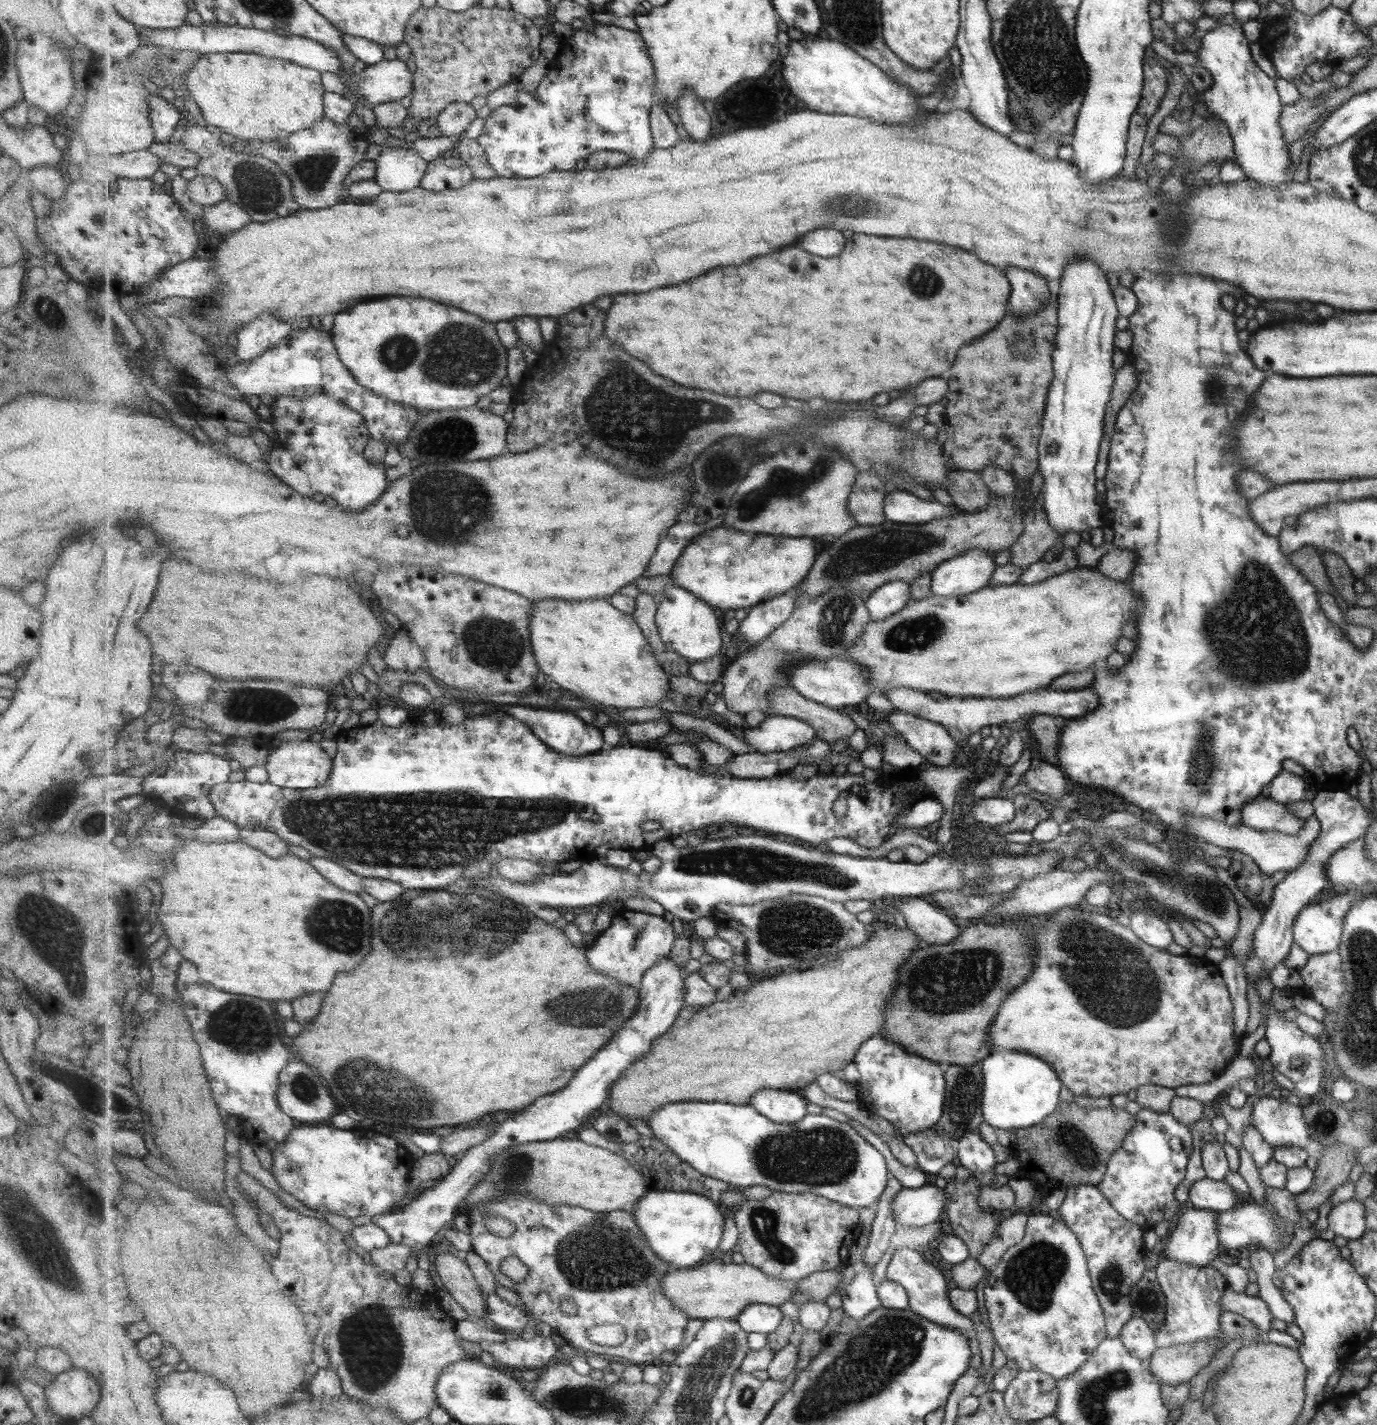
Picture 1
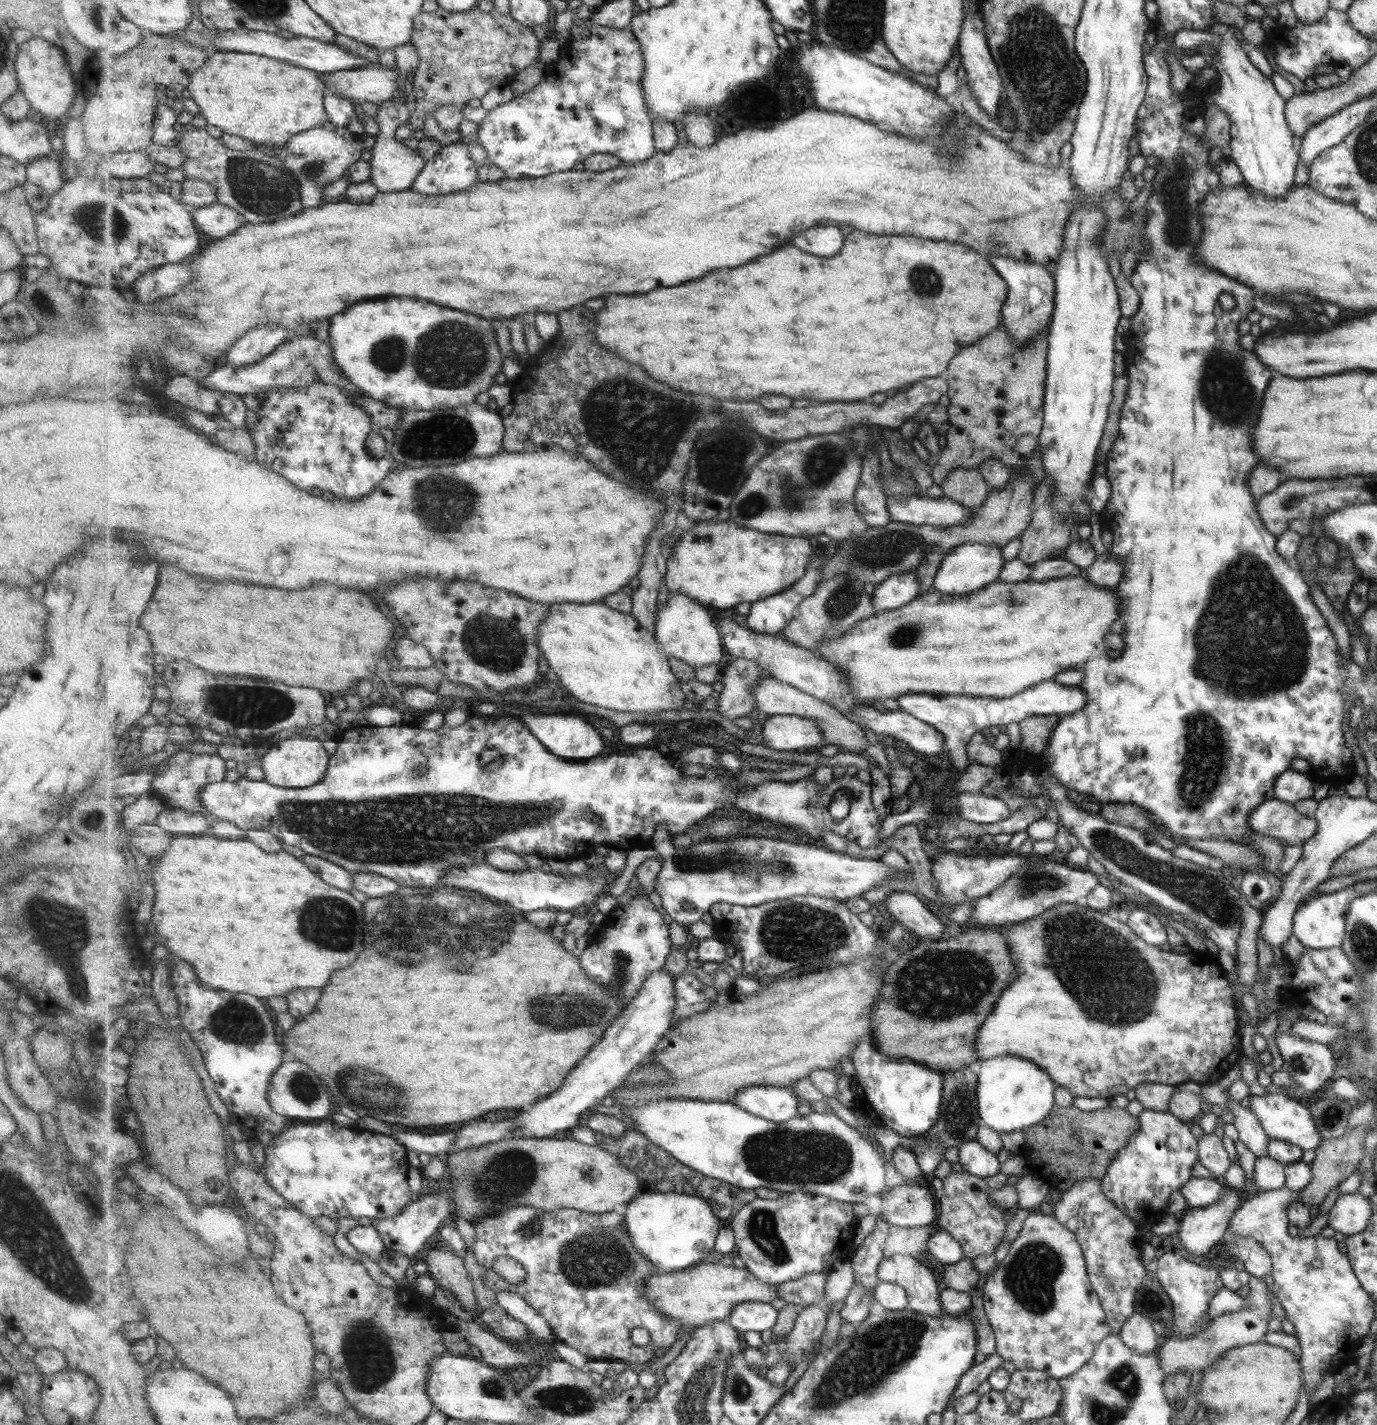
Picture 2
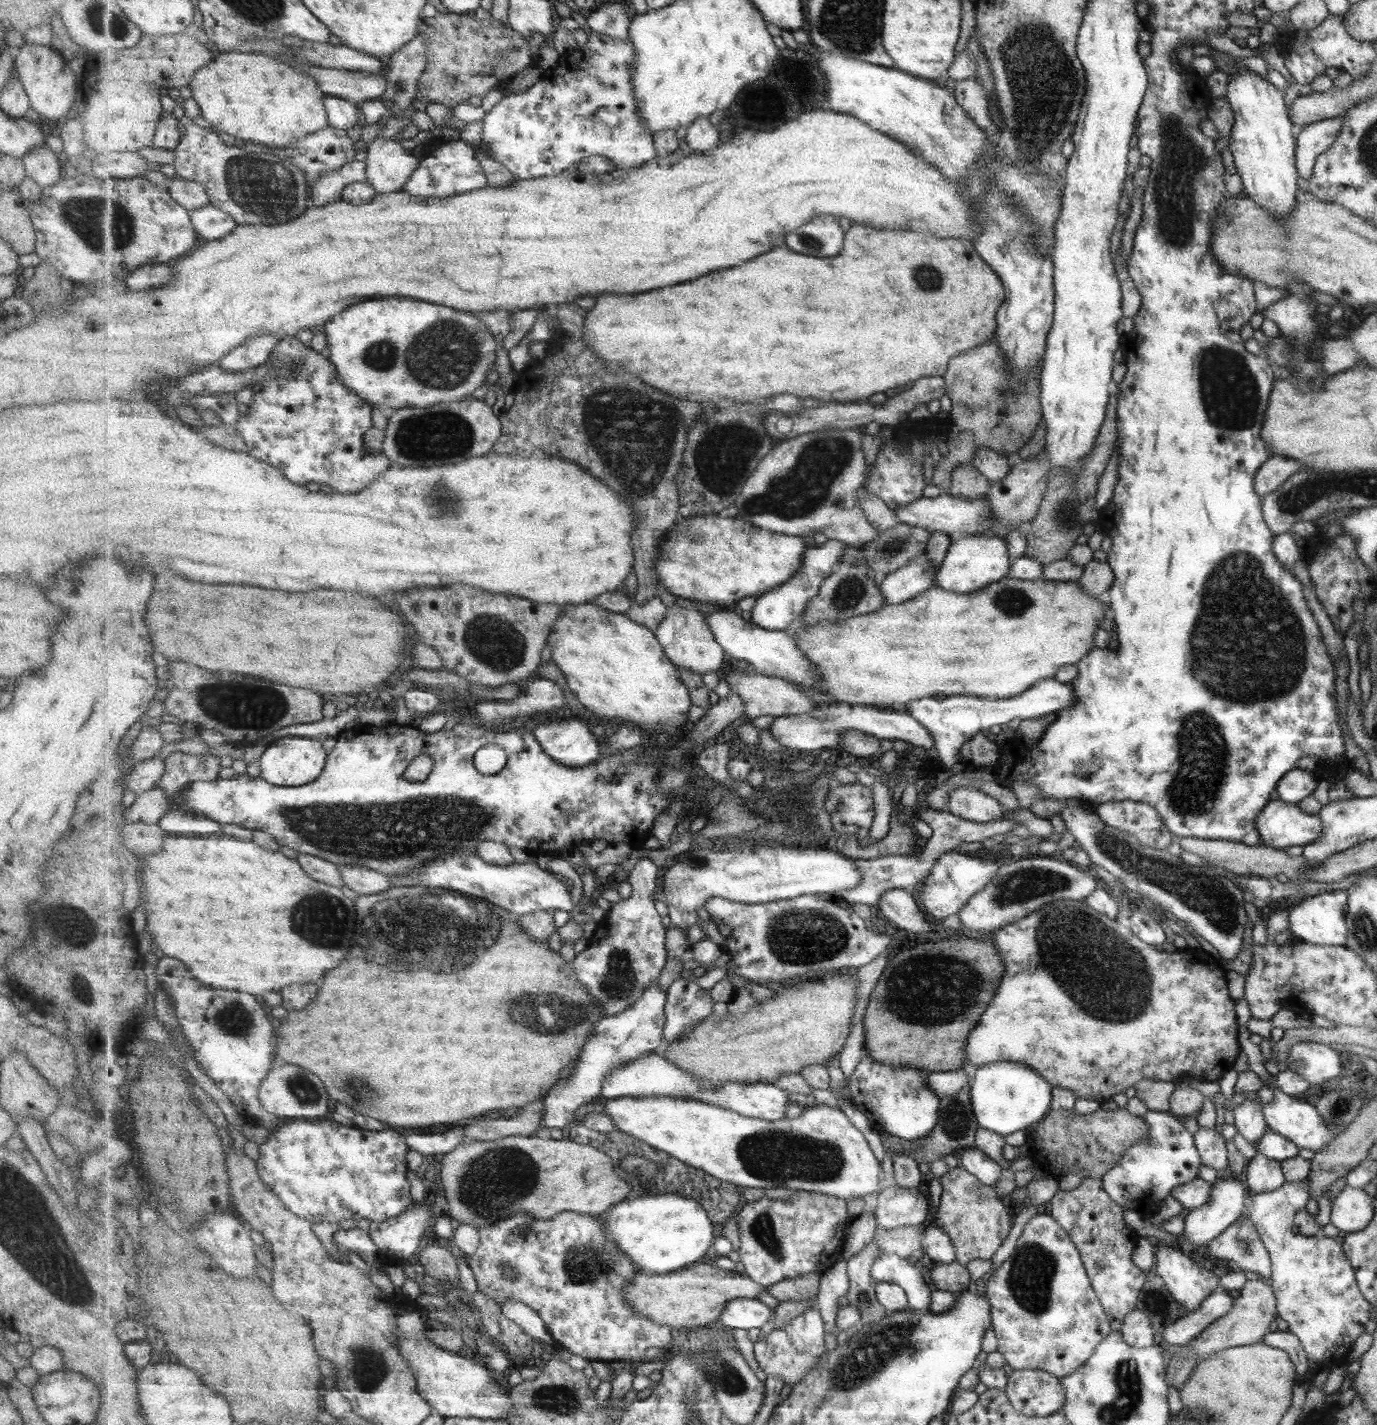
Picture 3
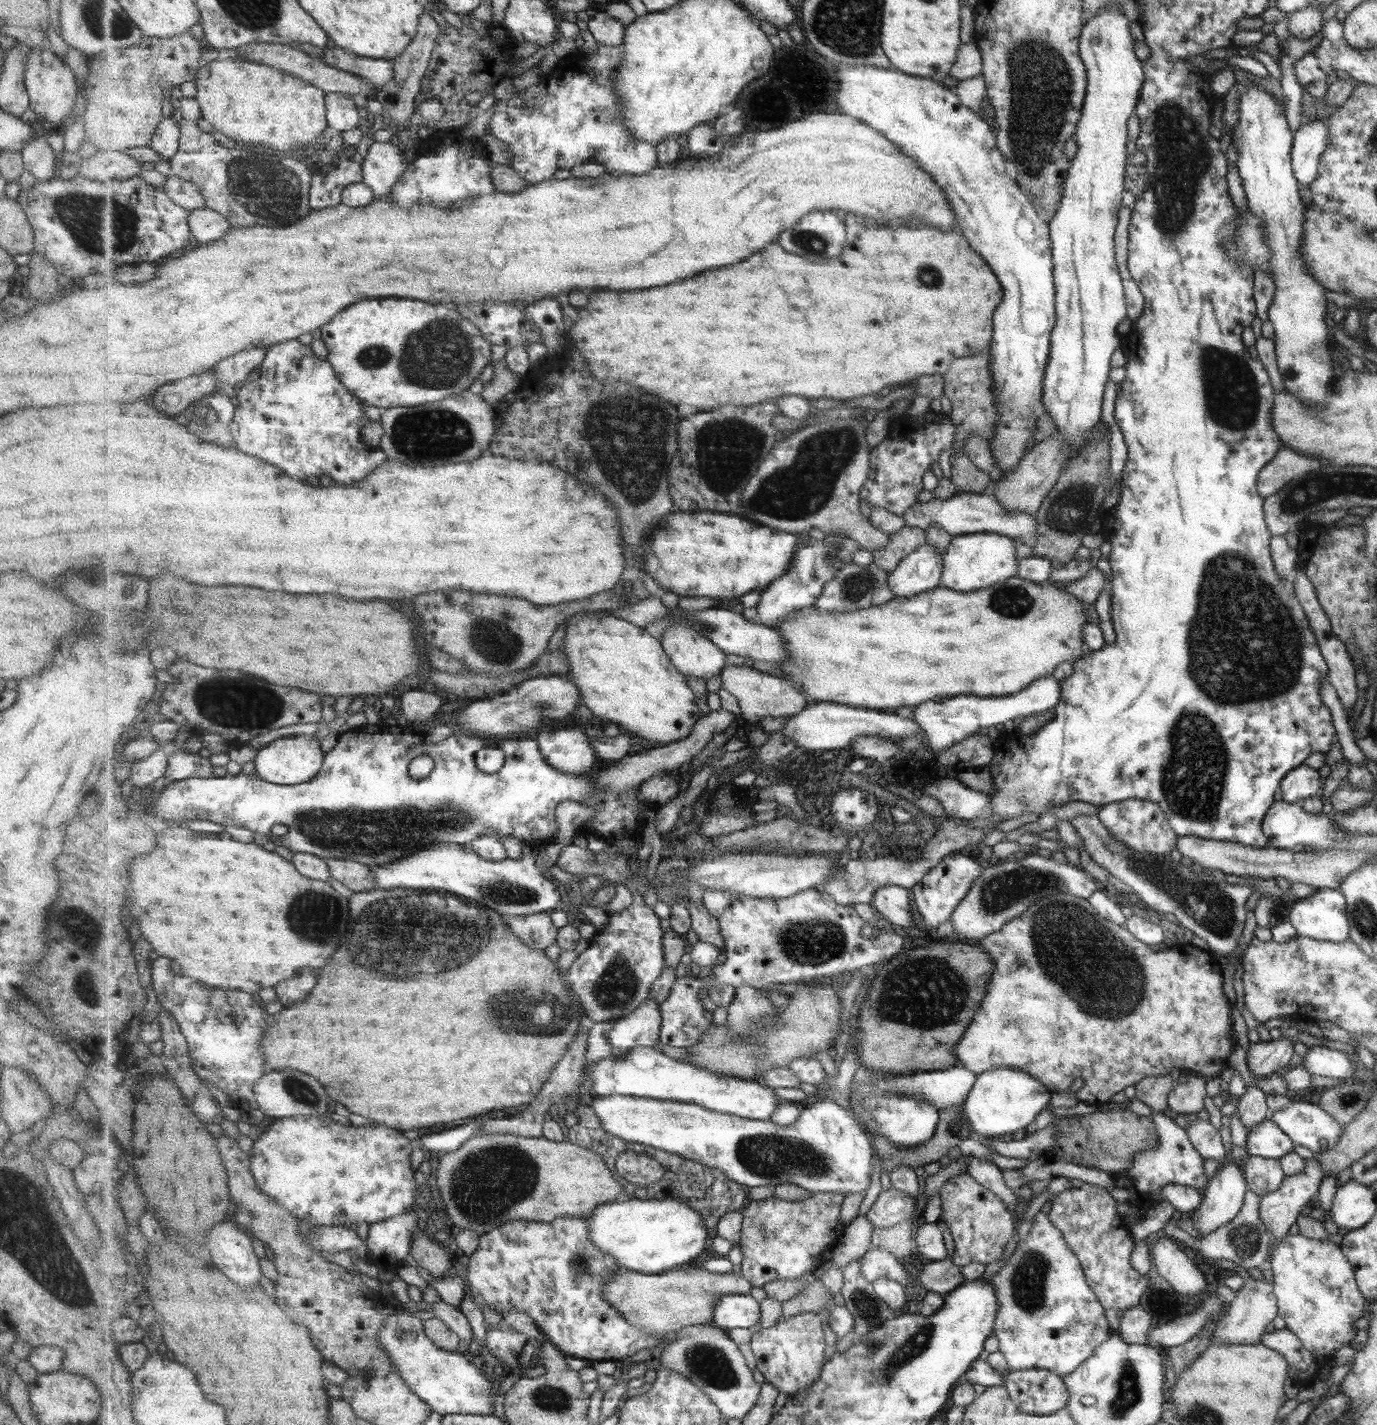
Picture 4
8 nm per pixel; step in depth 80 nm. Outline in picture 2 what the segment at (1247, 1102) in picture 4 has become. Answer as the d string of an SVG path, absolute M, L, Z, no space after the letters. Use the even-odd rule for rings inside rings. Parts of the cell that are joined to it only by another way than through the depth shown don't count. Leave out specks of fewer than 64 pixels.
M1233 1106L1233 1126L1237 1129L1237 1138L1257 1157L1265 1156L1268 1136L1259 1126L1249 1106Z

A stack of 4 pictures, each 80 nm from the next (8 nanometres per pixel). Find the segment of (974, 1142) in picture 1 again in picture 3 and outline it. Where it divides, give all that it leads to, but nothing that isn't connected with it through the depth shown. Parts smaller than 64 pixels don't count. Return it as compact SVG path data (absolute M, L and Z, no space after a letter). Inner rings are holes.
M964 1147L961 1149L960 1157L957 1161L961 1168L975 1176L975 1179L979 1180L979 1183L982 1183L983 1186L993 1188L995 1183L999 1181L1001 1167L976 1147Z

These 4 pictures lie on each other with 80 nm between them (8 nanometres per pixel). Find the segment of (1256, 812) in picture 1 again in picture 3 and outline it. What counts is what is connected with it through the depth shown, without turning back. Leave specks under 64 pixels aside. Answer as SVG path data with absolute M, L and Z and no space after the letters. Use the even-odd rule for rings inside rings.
M1279 799L1266 804L1262 812L1258 813L1255 826L1261 836L1261 845L1274 849L1314 844L1323 830L1322 819L1318 815L1307 814L1297 804L1287 804Z

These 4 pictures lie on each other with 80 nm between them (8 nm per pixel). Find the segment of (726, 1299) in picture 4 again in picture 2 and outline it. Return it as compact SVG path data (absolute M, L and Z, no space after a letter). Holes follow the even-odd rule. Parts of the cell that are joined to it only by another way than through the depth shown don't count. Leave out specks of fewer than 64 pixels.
M742 1302L735 1305L727 1322L735 1327L741 1334L747 1332L766 1333L777 1326L779 1311L769 1303Z

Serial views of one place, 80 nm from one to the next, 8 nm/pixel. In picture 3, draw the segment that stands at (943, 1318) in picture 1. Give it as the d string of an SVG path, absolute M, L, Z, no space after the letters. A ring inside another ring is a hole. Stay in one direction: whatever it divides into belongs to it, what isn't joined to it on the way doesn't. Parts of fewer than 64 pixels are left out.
M881 1252L871 1267L871 1276L877 1282L892 1282L902 1286L907 1293L907 1306L915 1312L927 1312L929 1286L921 1274L897 1254Z

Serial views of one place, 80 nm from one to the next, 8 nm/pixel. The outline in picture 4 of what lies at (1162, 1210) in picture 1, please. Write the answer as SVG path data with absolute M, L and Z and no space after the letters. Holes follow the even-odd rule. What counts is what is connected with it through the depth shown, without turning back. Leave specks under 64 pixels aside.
M1152 1113L1150 1119L1158 1134L1158 1145L1136 1152L1130 1162L1130 1168L1112 1174L1111 1187L1106 1190L1115 1202L1126 1202L1140 1210L1152 1206L1153 1201L1159 1198L1159 1190L1165 1185L1185 1186L1203 1193L1209 1182L1203 1170L1206 1161L1198 1150L1194 1149L1186 1130L1179 1128L1171 1118L1161 1113Z

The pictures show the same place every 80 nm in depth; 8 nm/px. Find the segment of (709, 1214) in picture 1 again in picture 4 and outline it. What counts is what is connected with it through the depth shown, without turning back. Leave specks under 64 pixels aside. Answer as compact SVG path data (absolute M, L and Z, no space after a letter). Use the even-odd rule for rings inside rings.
M677 1199L608 1202L597 1206L587 1219L592 1243L607 1256L616 1258L618 1266L641 1274L689 1267L706 1249L709 1238L702 1216Z

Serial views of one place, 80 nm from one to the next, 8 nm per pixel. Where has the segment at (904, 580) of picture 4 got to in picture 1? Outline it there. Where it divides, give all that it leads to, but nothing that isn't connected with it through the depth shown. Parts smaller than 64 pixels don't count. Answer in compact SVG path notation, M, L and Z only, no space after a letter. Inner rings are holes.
M893 582L866 597L867 610L873 621L882 621L906 608L909 601L909 584Z

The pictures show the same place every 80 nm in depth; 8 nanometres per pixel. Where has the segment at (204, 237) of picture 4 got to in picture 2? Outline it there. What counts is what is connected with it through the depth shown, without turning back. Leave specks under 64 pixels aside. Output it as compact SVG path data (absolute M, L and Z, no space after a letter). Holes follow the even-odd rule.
M219 202L195 209L193 220L204 237L217 239L225 238L247 224L239 211Z

